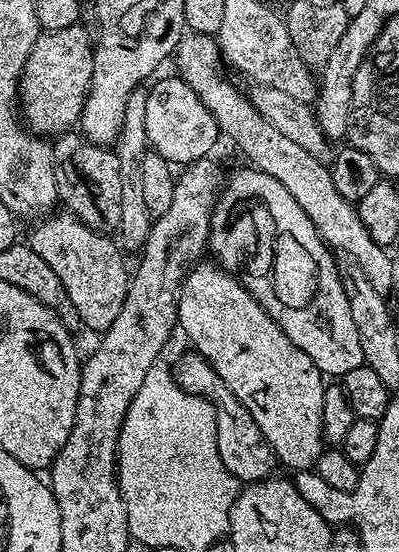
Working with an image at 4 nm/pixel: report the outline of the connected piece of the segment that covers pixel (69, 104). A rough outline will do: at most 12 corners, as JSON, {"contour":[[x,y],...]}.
{"contour":[[82,23],[43,32],[19,75],[21,119],[54,138],[80,123],[93,78]]}

